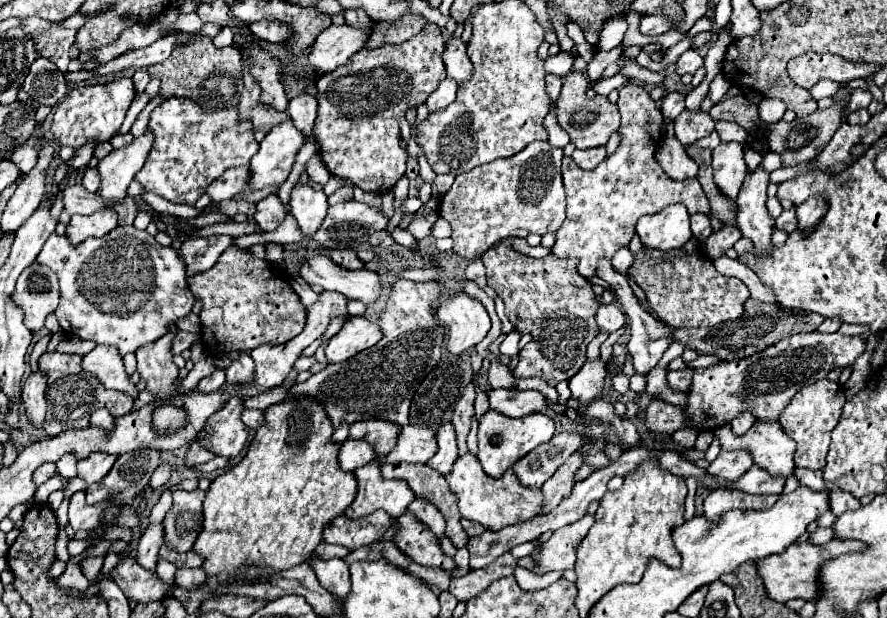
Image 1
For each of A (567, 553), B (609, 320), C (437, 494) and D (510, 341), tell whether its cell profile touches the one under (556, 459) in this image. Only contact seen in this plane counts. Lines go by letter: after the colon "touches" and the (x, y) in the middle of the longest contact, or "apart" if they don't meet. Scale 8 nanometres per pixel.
A: apart
B: apart
C: apart
D: apart

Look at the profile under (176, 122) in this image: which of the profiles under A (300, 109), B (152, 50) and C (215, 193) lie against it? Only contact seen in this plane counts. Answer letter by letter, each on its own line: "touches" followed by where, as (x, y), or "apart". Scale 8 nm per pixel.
A: apart
B: apart
C: touches (223, 173)

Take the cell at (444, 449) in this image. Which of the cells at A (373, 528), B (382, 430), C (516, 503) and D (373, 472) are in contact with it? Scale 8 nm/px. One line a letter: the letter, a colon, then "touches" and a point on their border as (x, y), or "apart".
A: apart
B: apart
C: touches (451, 467)
D: apart

